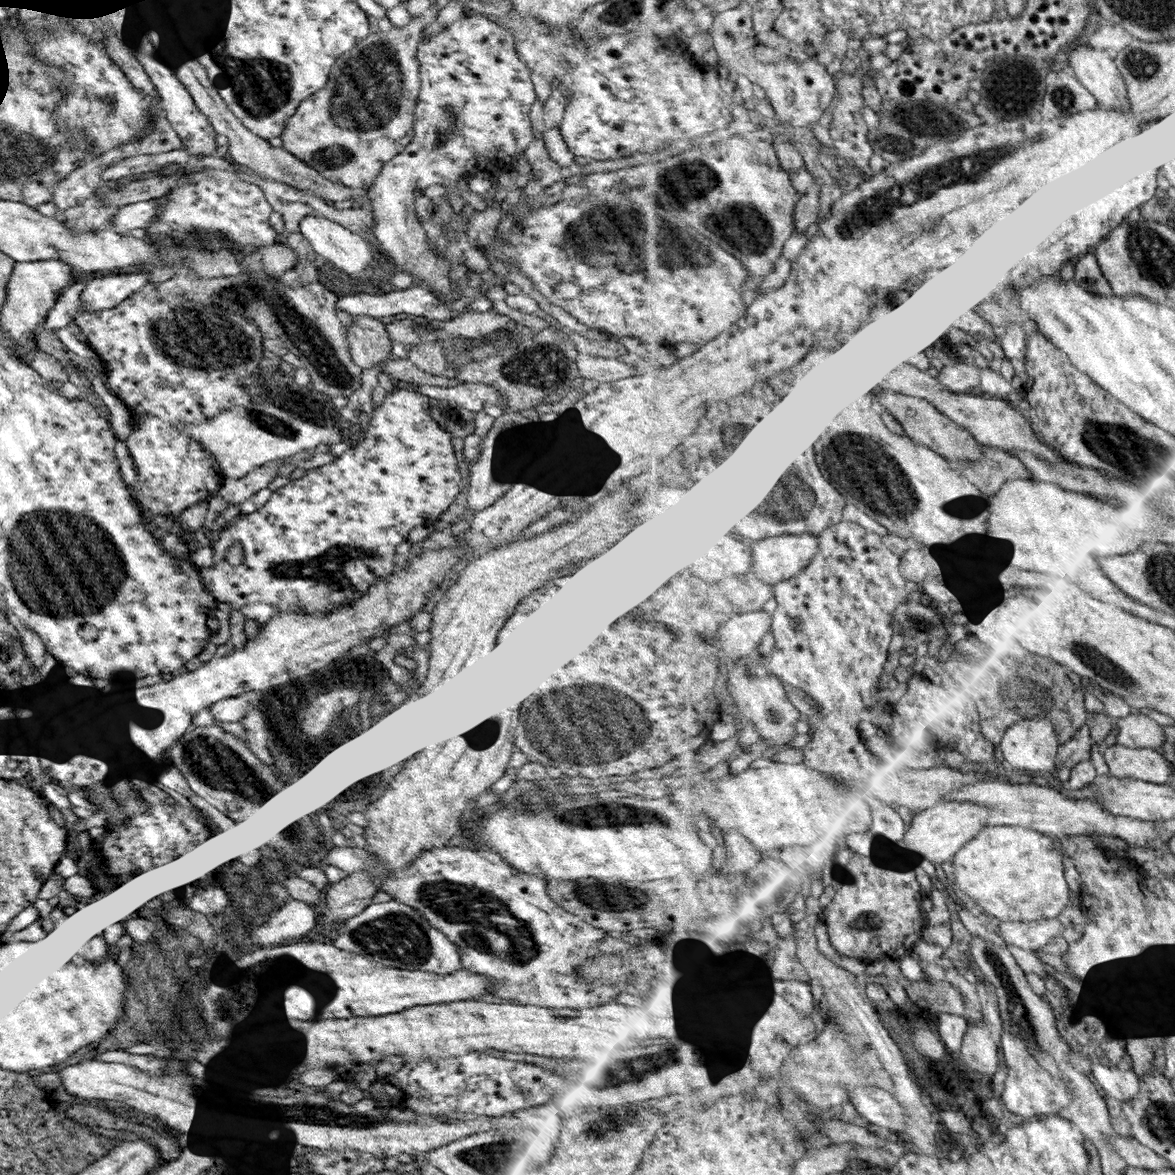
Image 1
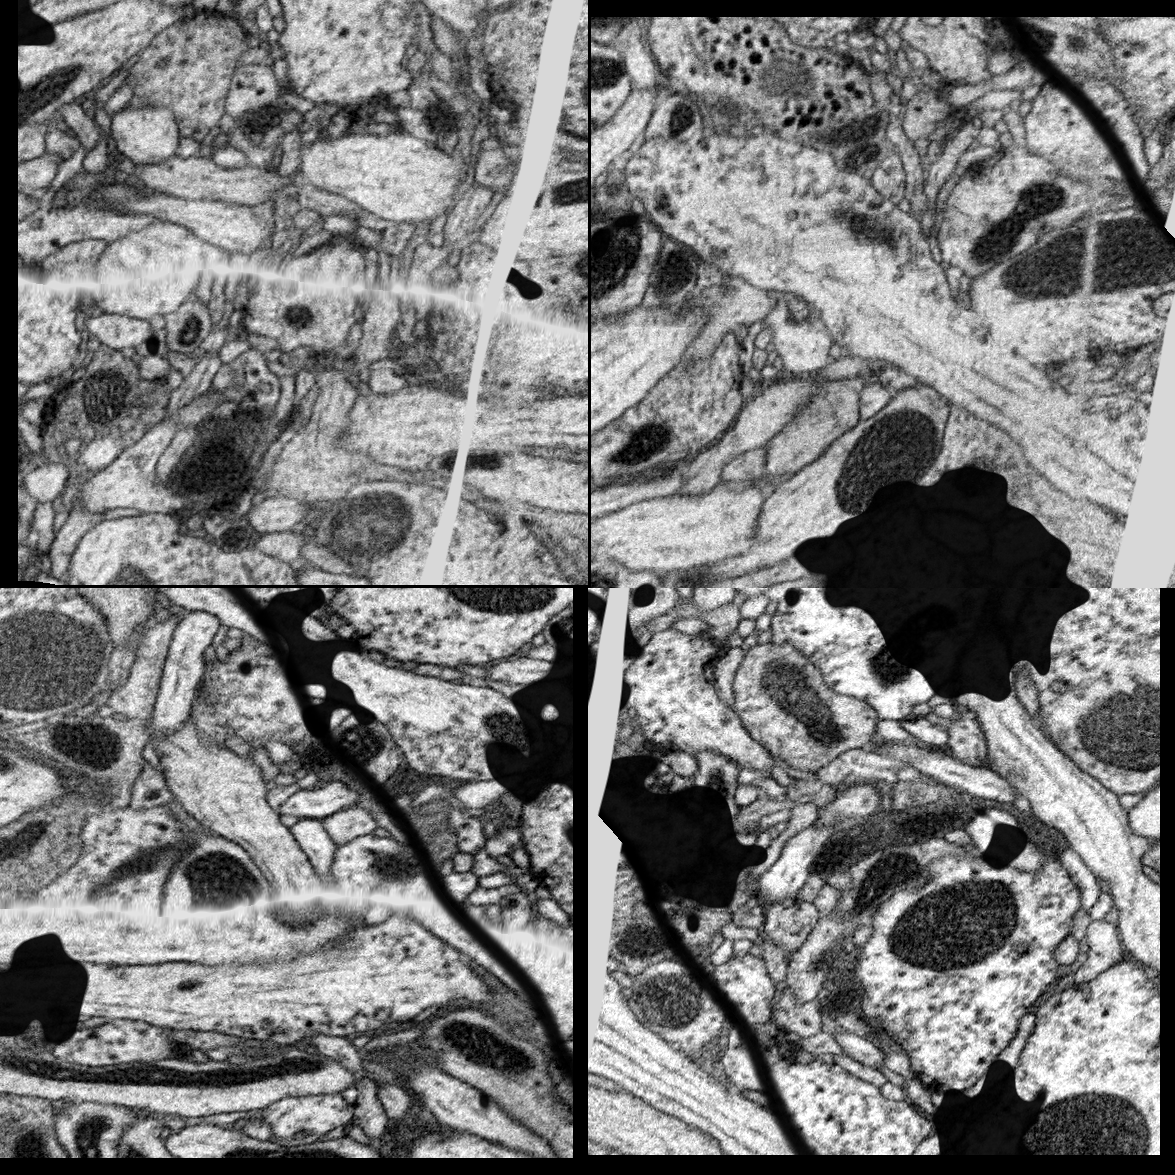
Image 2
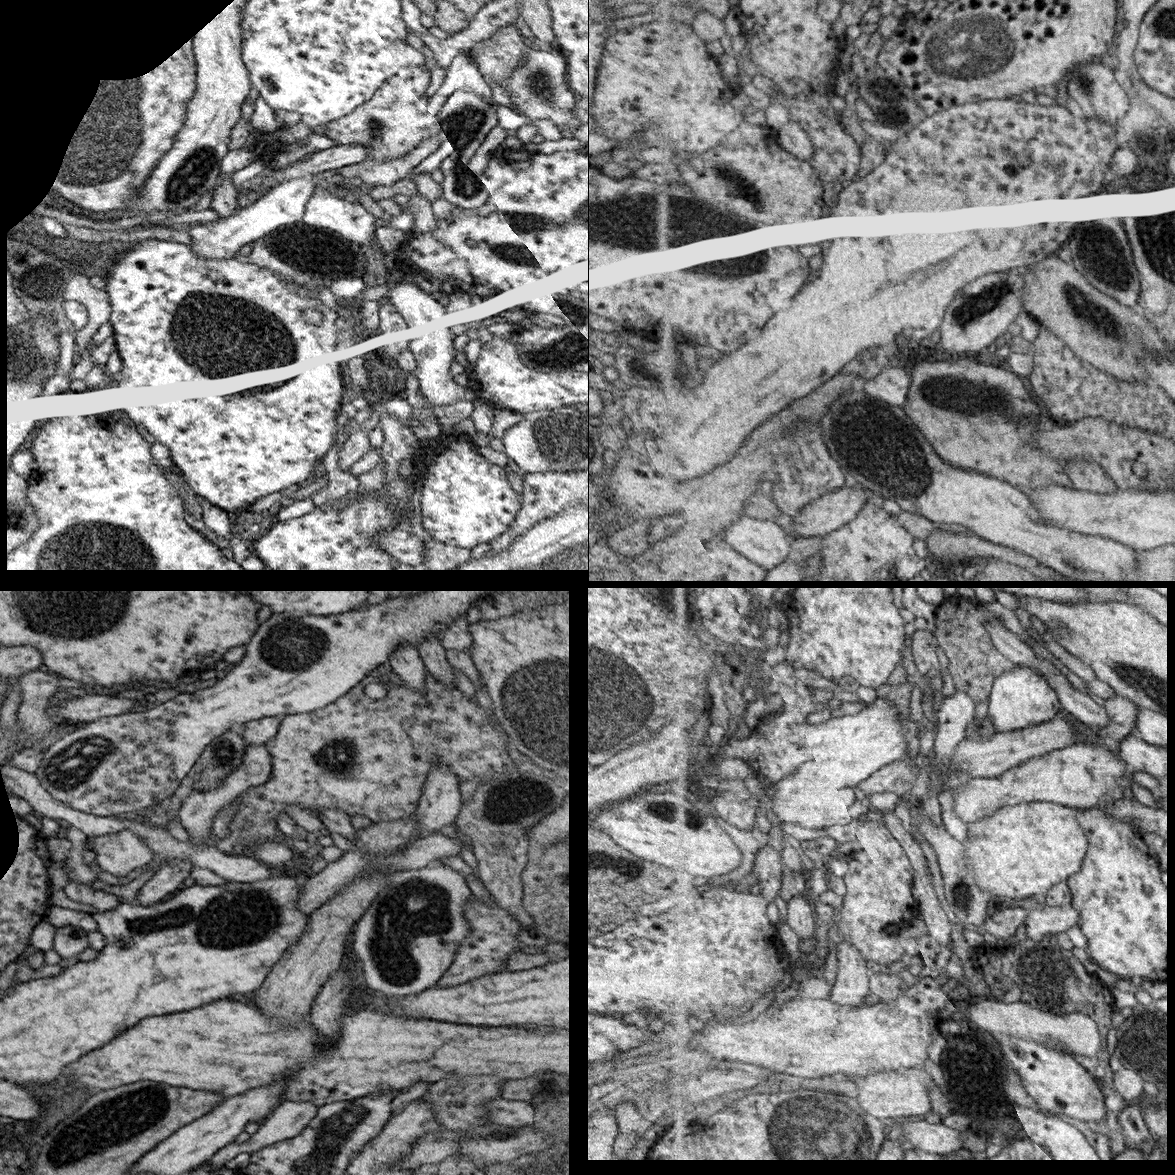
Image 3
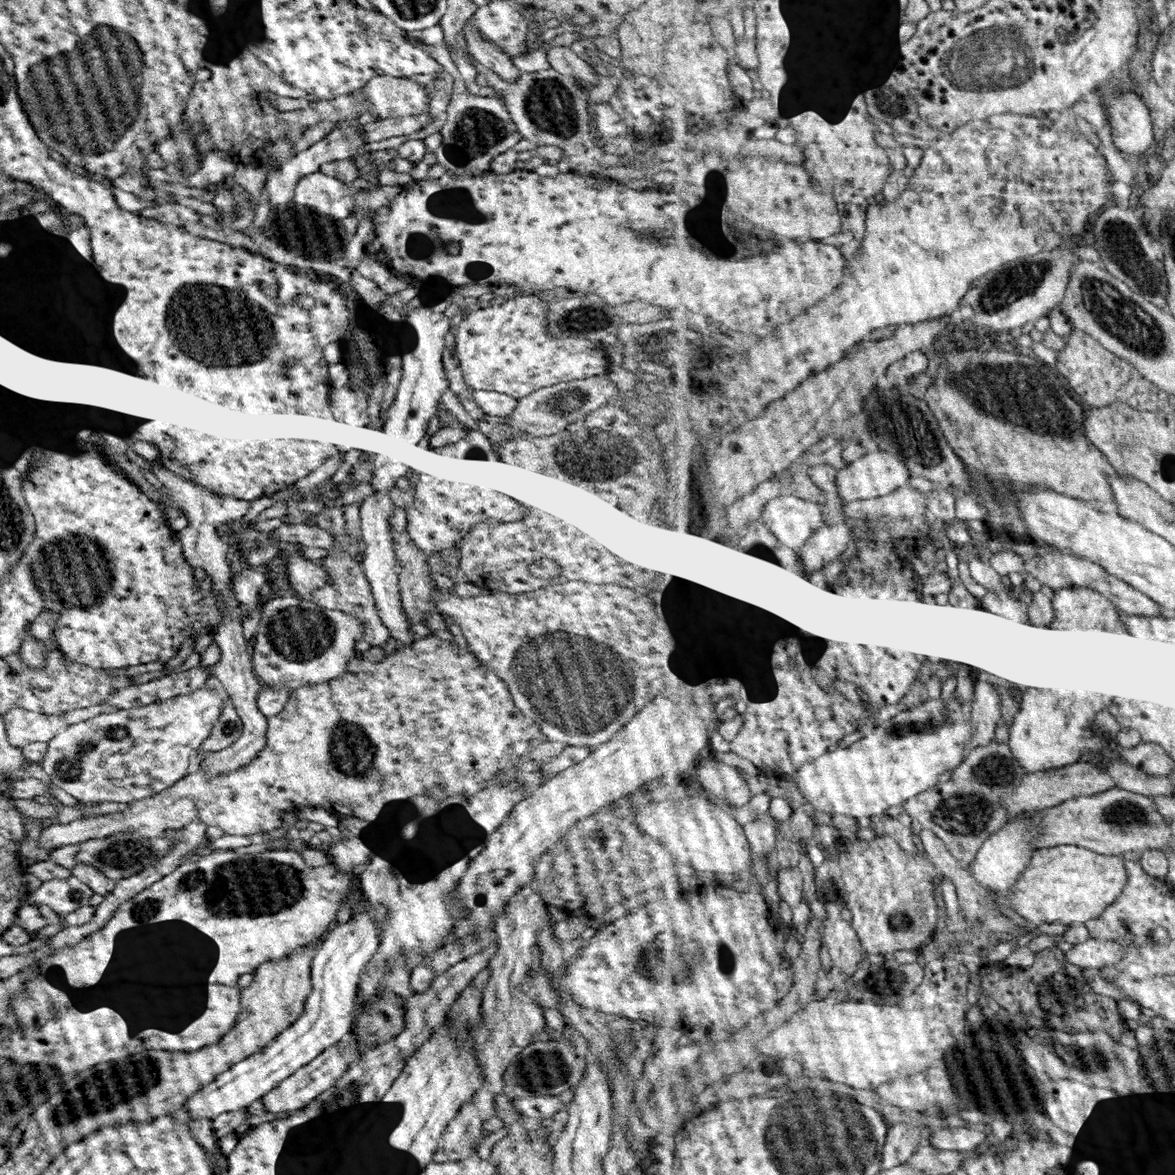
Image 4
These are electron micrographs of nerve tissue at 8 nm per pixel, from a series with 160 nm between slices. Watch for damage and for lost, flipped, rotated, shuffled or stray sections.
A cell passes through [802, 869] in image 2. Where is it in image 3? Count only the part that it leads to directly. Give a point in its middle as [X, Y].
[430, 342]

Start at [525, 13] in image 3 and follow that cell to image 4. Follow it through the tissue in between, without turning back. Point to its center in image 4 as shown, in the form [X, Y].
[564, 61]

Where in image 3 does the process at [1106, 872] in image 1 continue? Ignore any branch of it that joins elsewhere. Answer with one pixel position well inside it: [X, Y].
[1131, 919]

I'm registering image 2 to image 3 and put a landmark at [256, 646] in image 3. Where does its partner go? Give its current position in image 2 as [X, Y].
[315, 621]

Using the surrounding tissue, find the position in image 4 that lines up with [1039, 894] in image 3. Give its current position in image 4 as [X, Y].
[1048, 927]

